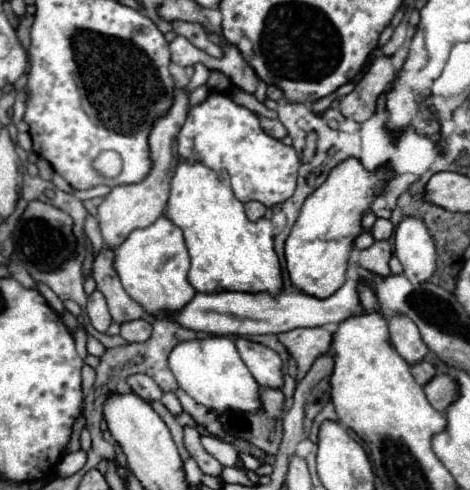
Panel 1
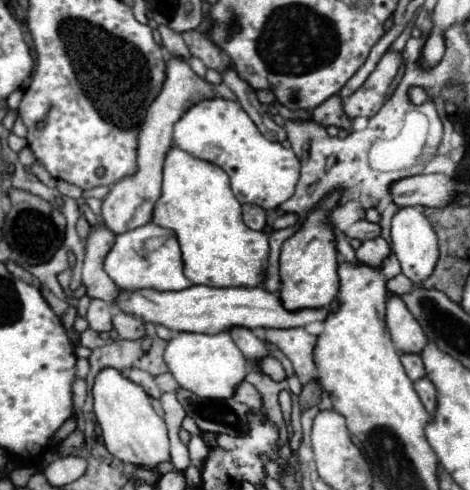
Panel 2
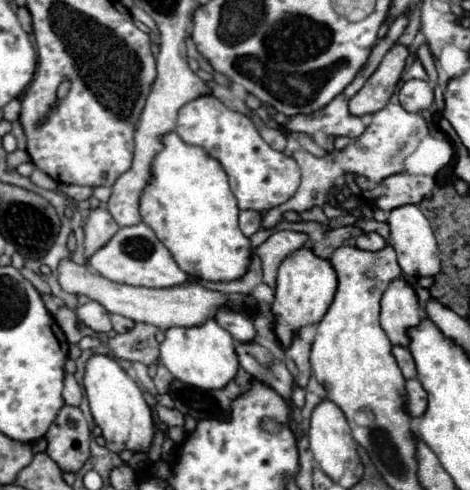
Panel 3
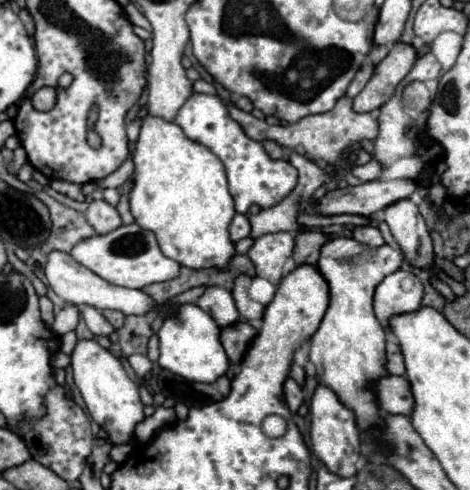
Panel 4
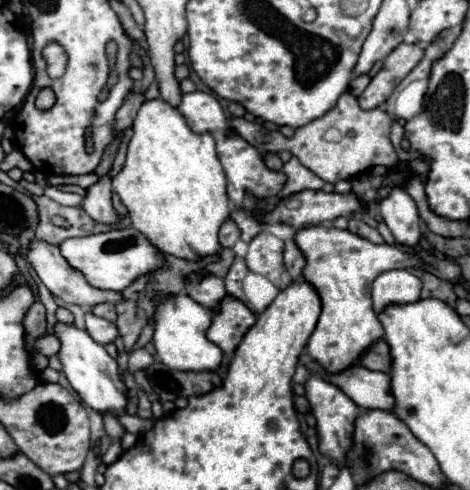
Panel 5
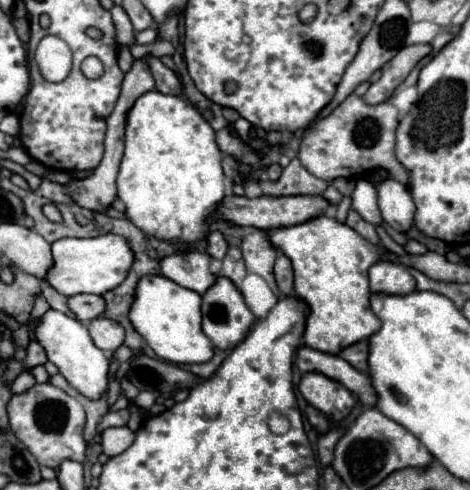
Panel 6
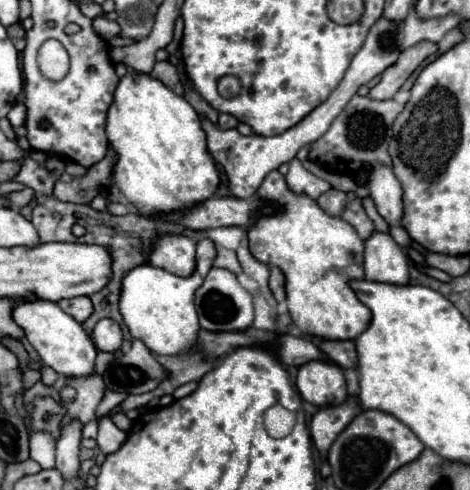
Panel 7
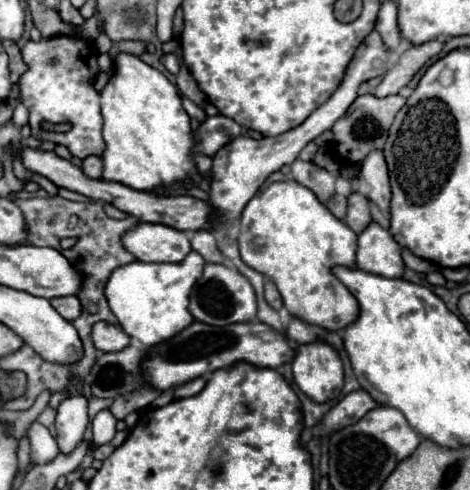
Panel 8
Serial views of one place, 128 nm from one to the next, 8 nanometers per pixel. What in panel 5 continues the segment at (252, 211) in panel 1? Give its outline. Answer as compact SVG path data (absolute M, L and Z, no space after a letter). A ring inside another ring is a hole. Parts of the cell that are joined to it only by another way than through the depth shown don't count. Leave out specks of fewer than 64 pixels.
M226 220L220 228L220 244L222 248L232 248L234 242L240 238L240 230L234 220Z

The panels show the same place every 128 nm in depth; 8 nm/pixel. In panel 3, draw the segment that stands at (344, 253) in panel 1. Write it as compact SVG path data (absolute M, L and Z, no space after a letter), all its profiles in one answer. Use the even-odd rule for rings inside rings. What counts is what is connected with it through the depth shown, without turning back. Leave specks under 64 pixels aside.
M298 248L280 264L278 284L276 284L276 300L272 304L272 312L276 316L276 336L282 346L288 346L298 328L316 324L322 320L324 312L330 308L336 292L336 272L328 260L320 260L312 252L312 248Z

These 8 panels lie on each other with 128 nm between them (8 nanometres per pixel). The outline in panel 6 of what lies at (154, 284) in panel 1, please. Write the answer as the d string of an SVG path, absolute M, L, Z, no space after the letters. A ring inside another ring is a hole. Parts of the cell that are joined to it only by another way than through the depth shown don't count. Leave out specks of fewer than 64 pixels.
M96 236L96 238L60 238L52 244L54 266L50 268L46 282L64 296L74 294L104 294L124 282L128 276L128 264L132 264L132 248L122 236Z

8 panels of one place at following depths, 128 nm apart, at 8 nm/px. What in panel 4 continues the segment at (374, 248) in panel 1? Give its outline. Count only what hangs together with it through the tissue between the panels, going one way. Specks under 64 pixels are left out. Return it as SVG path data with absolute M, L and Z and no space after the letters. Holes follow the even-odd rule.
M358 226L354 230L354 240L360 242L360 244L366 244L370 248L378 248L378 246L384 244L384 238L382 238L380 230L374 228L374 226Z

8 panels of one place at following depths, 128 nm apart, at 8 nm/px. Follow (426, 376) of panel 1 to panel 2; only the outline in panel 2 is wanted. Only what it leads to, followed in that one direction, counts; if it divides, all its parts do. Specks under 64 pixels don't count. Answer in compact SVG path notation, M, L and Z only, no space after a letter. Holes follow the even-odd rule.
M402 354L402 364L404 364L404 370L408 374L410 380L420 380L426 376L426 370L424 370L424 362L418 354Z

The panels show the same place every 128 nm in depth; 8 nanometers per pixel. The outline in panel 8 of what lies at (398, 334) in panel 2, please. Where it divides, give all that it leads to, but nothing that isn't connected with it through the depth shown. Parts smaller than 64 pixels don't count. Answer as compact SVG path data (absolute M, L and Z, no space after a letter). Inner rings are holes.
M372 222L362 234L358 234L356 262L360 270L384 278L402 278L404 274L400 244L376 222Z

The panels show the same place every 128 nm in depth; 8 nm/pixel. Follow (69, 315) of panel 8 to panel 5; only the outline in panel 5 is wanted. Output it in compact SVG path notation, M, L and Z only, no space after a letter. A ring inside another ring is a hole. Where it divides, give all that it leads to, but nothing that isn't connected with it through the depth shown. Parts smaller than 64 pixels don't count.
M98 304L92 308L92 312L100 318L106 318L108 322L114 322L116 320L116 312L114 312L114 306L112 304Z

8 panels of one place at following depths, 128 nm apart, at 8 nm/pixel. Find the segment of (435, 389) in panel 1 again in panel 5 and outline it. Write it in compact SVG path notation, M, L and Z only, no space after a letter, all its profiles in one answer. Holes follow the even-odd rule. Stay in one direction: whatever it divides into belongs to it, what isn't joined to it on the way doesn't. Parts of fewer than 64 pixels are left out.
M352 366L340 374L328 376L322 368L326 380L342 388L346 396L350 396L358 406L362 408L378 408L378 410L392 410L394 408L394 396L390 392L390 374L384 372L372 372L364 366Z

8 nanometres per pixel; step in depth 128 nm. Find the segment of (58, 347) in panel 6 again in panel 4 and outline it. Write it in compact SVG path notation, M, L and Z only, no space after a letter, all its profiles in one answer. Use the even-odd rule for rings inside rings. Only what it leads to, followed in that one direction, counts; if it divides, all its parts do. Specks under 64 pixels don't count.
M78 340L72 354L74 382L86 402L86 408L96 424L108 432L112 444L126 444L134 438L134 428L144 420L144 404L138 396L138 386L128 378L122 362L102 348L96 340Z

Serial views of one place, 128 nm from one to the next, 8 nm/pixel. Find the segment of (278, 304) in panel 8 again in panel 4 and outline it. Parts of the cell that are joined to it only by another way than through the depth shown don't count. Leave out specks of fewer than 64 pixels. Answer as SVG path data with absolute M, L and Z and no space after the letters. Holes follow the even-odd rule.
M322 232L296 234L296 248L294 248L296 264L316 264L320 258L320 248L334 236L336 234L322 234Z

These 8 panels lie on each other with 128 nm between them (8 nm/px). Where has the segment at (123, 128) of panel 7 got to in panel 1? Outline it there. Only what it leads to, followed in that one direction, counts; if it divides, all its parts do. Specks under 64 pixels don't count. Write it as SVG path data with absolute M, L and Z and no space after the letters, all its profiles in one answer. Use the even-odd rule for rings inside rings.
M180 162L174 176L172 176L172 186L170 186L170 198L166 206L166 216L184 232L184 240L192 258L192 266L188 272L188 282L194 286L196 292L204 294L218 294L218 292L268 292L272 296L282 292L284 280L282 280L282 268L280 260L274 252L272 240L272 222L266 218L260 218L258 222L250 222L244 204L236 200L230 180L226 174L218 176L210 168L202 164L186 164Z

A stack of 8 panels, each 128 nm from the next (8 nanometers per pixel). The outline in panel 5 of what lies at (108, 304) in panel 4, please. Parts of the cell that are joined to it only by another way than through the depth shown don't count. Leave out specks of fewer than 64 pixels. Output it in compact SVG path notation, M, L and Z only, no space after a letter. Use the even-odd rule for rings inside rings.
M34 240L30 244L30 250L28 250L28 256L26 256L26 262L30 266L34 266L36 274L40 276L40 280L46 284L46 288L60 300L68 302L68 304L78 304L82 308L92 308L96 304L102 304L102 302L110 302L110 304L118 304L120 302L120 292L104 292L100 288L92 288L86 280L84 280L84 274L82 272L76 272L76 268L72 268L64 256L60 254L60 248L54 246L54 244L48 244L48 242L40 242L40 240Z

